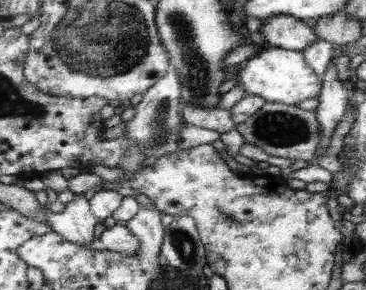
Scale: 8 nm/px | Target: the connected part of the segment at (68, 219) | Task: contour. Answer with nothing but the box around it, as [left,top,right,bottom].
[41,194,98,249]

